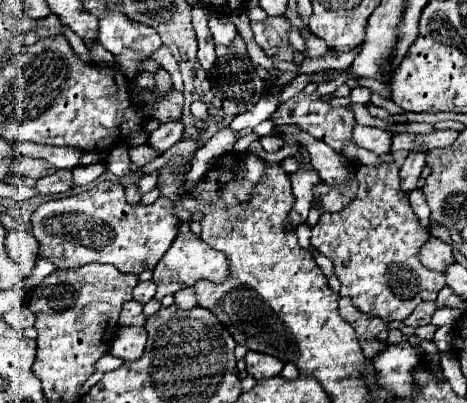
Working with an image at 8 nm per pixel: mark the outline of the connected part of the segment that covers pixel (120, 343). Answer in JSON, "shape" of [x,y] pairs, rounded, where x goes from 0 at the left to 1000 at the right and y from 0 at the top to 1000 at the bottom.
{"shape":[[[261,811],[236,856],[236,876],[266,896],[291,896],[308,876],[308,861],[313,861],[308,811]]]}

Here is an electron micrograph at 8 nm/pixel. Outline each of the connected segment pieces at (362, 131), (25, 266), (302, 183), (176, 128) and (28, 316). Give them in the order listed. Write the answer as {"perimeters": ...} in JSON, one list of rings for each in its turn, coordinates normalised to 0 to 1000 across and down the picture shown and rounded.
{"perimeters":[[[[762,310],[758,315],[758,350],[762,350],[762,360],[771,360],[805,385],[827,385],[827,380],[835,380],[839,330],[831,330],[822,320],[805,320],[805,315]]],[[[13,573],[13,608],[17,608],[17,628],[26,633],[30,653],[39,653],[39,663],[47,663],[47,697],[43,697],[43,707],[47,707],[56,682],[64,682],[64,672],[73,667],[73,653],[86,643],[81,598],[64,578]]],[[[642,409],[642,419],[621,434],[621,449],[625,449],[625,479],[630,479],[634,499],[612,543],[612,563],[634,568],[660,538],[664,504],[668,504],[668,469],[685,449],[685,434],[668,409]]],[[[368,300],[368,305],[347,305],[330,330],[321,330],[317,340],[317,360],[338,370],[338,375],[355,375],[364,370],[373,355],[381,355],[390,345],[390,300]]],[[[43,762],[43,767],[30,767],[30,772],[13,777],[13,782],[9,782],[9,797],[13,797],[17,806],[26,806],[30,816],[56,816],[56,811],[69,811],[69,806],[73,806],[77,787],[73,787],[73,777],[69,777],[64,767]]]]}

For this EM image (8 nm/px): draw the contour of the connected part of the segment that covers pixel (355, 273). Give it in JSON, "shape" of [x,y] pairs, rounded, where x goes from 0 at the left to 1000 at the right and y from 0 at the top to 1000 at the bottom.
{"shape":[[[818,404],[809,414],[771,409],[762,434],[771,454],[762,494],[724,529],[690,529],[681,558],[668,568],[664,593],[668,613],[677,613],[715,653],[719,687],[732,702],[728,732],[749,737],[771,772],[797,787],[814,787],[827,801],[865,797],[891,767],[895,752],[929,747],[955,692],[946,677],[921,672],[895,648],[895,618],[912,603],[921,578],[895,553],[895,538],[887,533],[874,489],[857,474],[852,424],[857,414],[848,404]]]}

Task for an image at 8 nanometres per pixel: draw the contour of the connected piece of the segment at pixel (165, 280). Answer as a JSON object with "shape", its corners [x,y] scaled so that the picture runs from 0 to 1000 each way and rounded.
{"shape":[[[390,553],[377,598],[355,623],[355,633],[347,638],[347,648],[330,663],[330,692],[325,697],[338,712],[334,742],[343,747],[355,732],[373,732],[373,707],[411,712],[424,692],[441,692],[441,697],[454,697],[454,702],[475,702],[488,682],[493,682],[493,663],[484,658],[484,633],[475,623],[458,623],[458,613],[450,613],[445,603],[437,603],[433,593],[424,593],[403,568],[403,553]]]}

